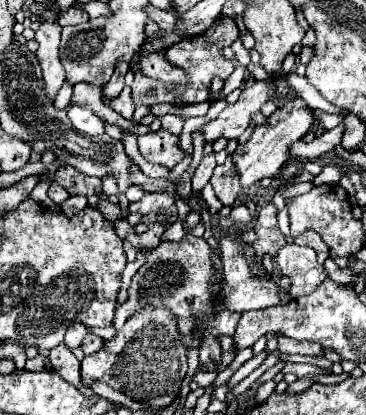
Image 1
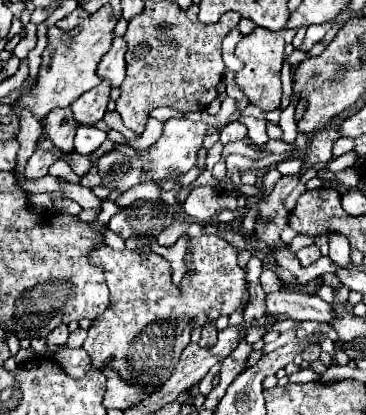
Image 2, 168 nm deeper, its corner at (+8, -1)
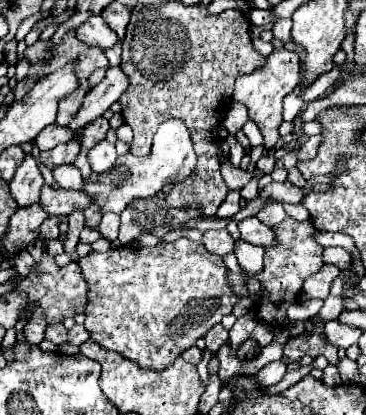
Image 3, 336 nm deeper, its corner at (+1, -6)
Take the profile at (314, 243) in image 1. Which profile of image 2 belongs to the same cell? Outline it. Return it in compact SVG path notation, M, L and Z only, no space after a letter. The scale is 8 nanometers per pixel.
M308 245L308 247L302 247L300 251L298 251L298 261L300 261L300 265L302 267L308 267L310 263L314 263L318 257L320 257L322 253L320 253L320 249L318 249L318 245Z

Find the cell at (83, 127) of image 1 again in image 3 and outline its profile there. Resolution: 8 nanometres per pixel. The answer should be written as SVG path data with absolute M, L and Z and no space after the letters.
M107 140L99 142L93 150L89 150L91 168L93 168L93 172L97 172L97 174L109 170L109 168L115 164L115 158L117 158L115 144L111 144L111 142L107 142Z

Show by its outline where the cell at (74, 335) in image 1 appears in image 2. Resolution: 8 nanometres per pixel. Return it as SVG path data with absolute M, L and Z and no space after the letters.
M60 325L60 327L56 327L56 329L46 337L46 341L48 341L50 345L66 345L68 335L70 335L68 327L66 327L66 325Z

